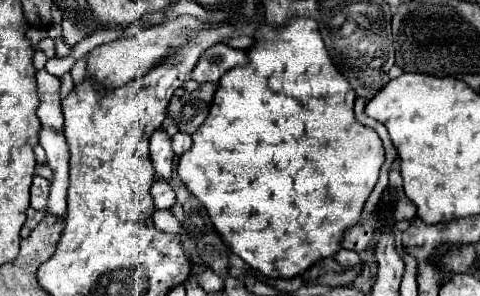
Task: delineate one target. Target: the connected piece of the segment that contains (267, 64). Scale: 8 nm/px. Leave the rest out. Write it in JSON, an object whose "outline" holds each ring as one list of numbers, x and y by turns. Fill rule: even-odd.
{"outline":[[295,18,285,28,271,28,271,26,263,24,257,34,257,44,249,50,249,64,229,70,223,76,223,80,219,80,219,88,215,92,209,116,199,126,199,130,193,134,191,150,179,158,177,174,183,180,183,184,187,186,187,190,207,210,207,214,209,214,215,230,219,232,223,244,227,246,227,250,241,256,259,274,269,276,269,278,301,276,303,272,307,272,307,268,311,268,311,264,317,264,325,258,333,258,341,250,343,232,347,232,347,228,351,228,351,224,355,224,355,220,359,220,361,210,379,180,379,170,385,162,385,152,383,152,383,144,381,144,381,138,377,136,377,132,355,120,353,104,355,104,355,92,351,90,349,82,333,66,333,62,327,54,327,48,321,40,321,34,317,30,317,24,311,18]]}

